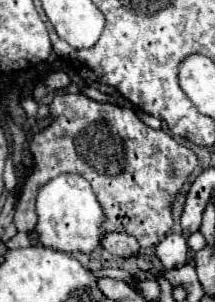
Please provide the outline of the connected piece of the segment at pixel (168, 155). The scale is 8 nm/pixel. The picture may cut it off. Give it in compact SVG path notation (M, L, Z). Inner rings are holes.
M80 93L56 95L50 103L50 115L54 115L54 123L40 131L30 143L34 171L24 183L16 203L16 229L34 229L38 219L34 211L36 193L44 183L60 173L78 173L92 185L100 205L108 211L102 225L104 231L134 235L140 247L160 243L172 229L172 201L198 165L196 153L186 145L176 143L168 133L142 123L132 109L96 103Z

